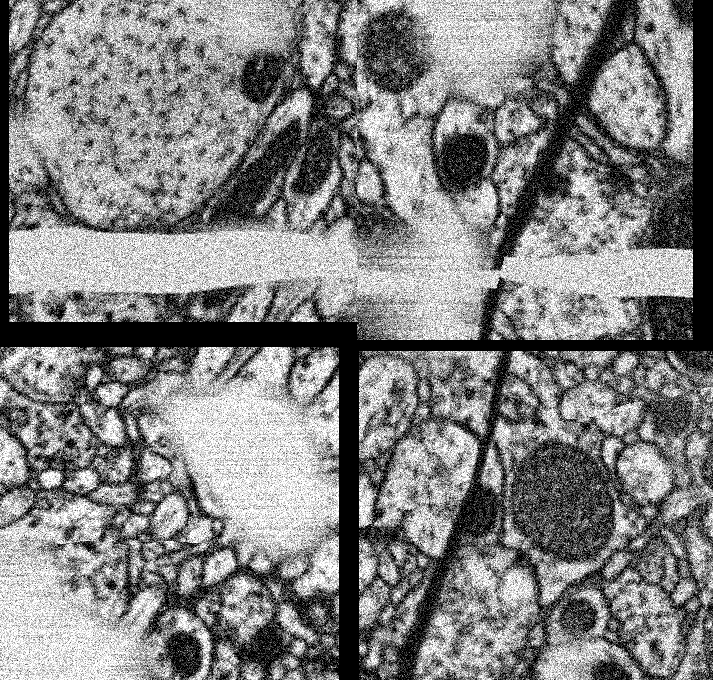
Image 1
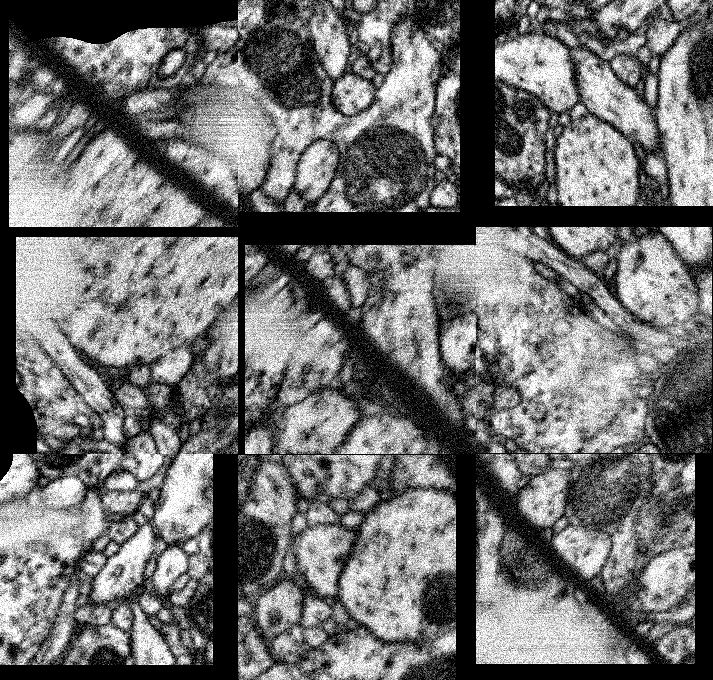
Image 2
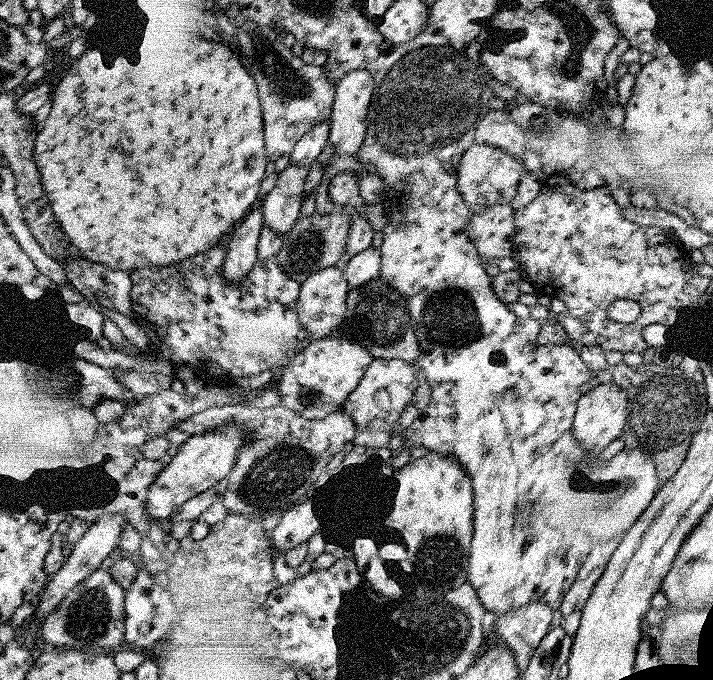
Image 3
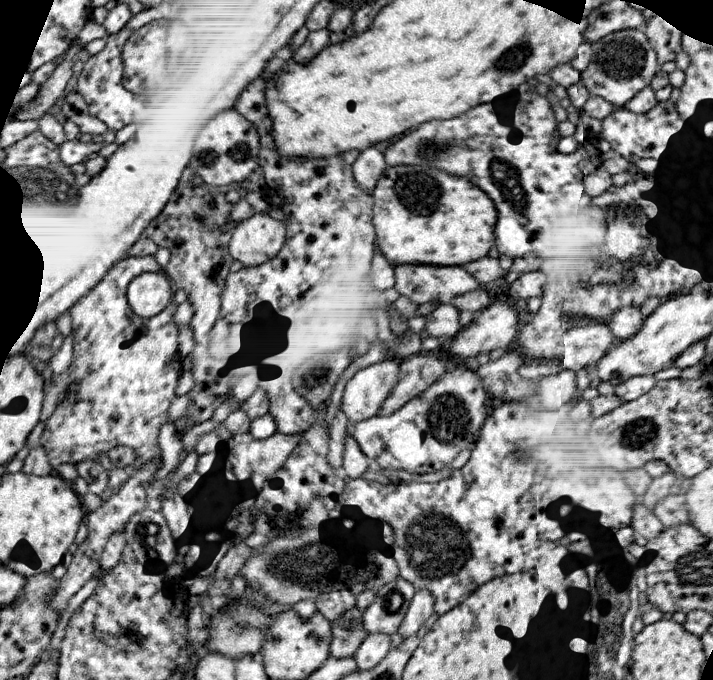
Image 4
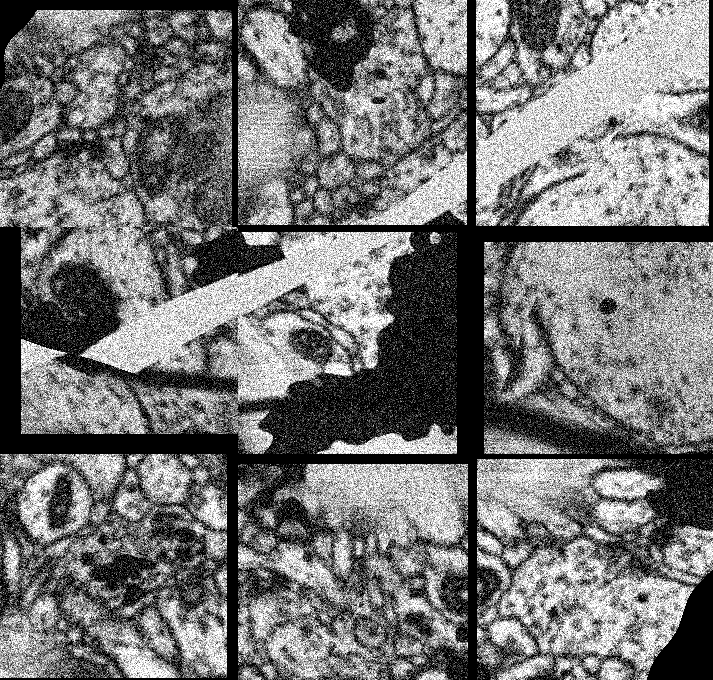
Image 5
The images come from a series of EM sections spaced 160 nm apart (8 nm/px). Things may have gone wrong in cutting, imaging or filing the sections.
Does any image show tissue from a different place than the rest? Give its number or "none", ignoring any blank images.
none

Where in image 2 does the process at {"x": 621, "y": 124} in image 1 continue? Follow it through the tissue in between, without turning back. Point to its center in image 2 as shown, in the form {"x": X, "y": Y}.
{"x": 656, "y": 289}

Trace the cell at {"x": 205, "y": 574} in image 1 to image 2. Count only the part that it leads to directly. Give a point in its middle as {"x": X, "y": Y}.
{"x": 172, "y": 562}

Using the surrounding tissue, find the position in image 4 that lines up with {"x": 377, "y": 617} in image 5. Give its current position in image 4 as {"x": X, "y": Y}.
{"x": 125, "y": 457}

